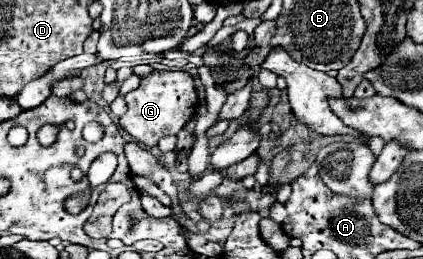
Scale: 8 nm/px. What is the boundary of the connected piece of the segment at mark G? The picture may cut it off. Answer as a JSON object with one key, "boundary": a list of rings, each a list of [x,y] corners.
{"boundary":[[[153,71],[141,77],[141,83],[135,91],[127,93],[125,97],[127,113],[119,117],[119,125],[135,139],[135,143],[155,147],[161,137],[177,135],[179,129],[195,115],[199,105],[197,89],[193,77],[185,71]]]}

